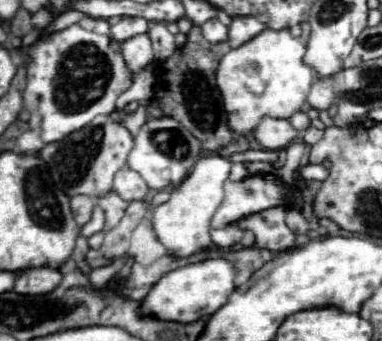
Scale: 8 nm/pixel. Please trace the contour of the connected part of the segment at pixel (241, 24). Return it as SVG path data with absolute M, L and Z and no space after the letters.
M233 17L233 23L229 25L229 45L239 47L241 43L247 43L259 35L265 27L267 25L255 17Z

